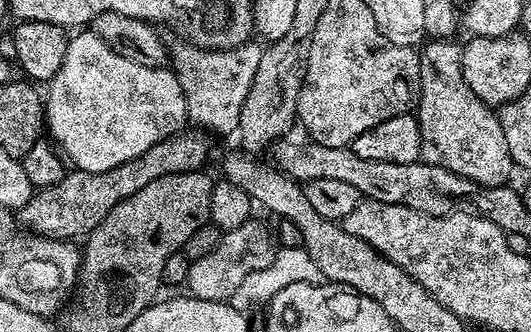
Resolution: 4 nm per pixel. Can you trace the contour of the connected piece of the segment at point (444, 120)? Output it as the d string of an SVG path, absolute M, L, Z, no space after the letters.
M447 38L432 39L420 47L421 89L415 103L415 117L421 133L420 161L447 168L447 172L455 172L455 176L463 176L476 186L504 186L515 171L511 148L507 148L507 136L503 136L500 117L483 100L479 100L479 96L467 88L467 80L463 80L461 47L460 41Z

